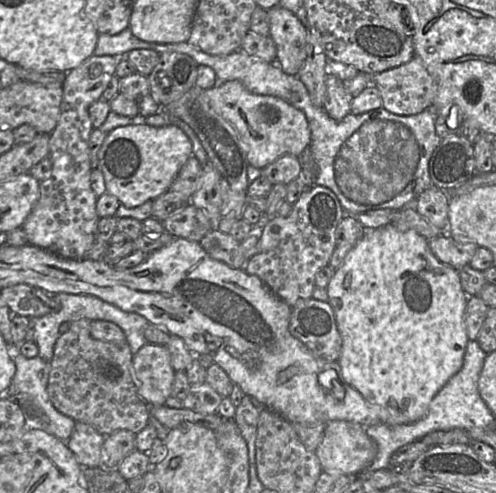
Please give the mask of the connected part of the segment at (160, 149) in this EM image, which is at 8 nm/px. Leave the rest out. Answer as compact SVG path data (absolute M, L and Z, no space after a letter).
M139 119L133 124L110 131L98 151L98 168L104 175L106 193L116 197L127 208L135 208L169 190L183 165L193 156L193 147L188 136L176 125L154 127Z

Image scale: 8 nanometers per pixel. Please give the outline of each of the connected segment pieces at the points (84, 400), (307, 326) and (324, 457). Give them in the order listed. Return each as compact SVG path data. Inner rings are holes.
M82 318L71 322L67 332L61 334L50 361L51 370L47 393L54 407L62 414L92 426L107 436L118 430L128 430L135 435L142 431L150 419L149 405L139 396L133 371L133 354L128 342L110 343L95 339L90 332L91 320Z
M312 297L298 300L291 308L289 331L317 358L327 362L338 361L342 339L328 302Z
M334 420L326 424L315 453L324 472L355 477L373 462L377 446L362 425Z

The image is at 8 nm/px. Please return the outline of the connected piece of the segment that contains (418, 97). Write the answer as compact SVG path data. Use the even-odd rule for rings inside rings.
M415 56L407 63L378 73L372 78L380 92L382 106L401 116L431 109L437 85L424 64Z

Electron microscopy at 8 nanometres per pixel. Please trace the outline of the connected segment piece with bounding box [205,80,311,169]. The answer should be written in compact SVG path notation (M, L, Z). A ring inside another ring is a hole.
M238 80L205 90L207 103L235 129L250 165L264 169L285 155L299 157L309 146L311 131L305 114L284 100L249 92Z

